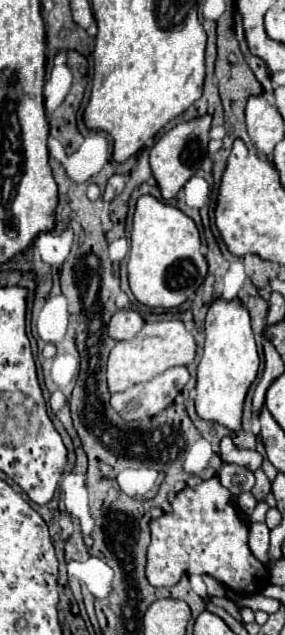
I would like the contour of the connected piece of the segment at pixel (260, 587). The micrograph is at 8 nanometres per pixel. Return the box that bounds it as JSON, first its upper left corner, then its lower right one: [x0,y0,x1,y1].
[146,475,268,595]

